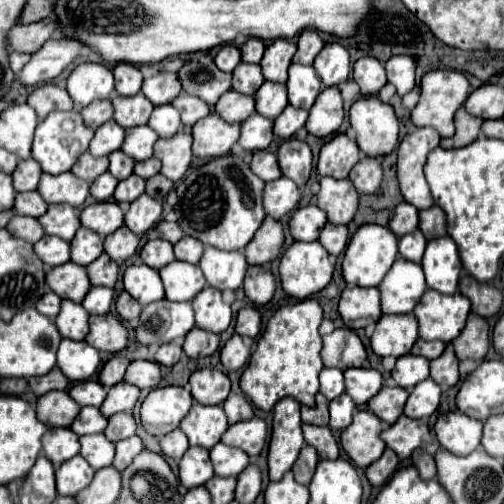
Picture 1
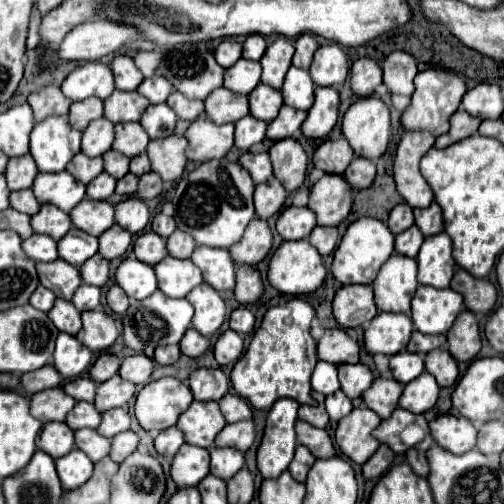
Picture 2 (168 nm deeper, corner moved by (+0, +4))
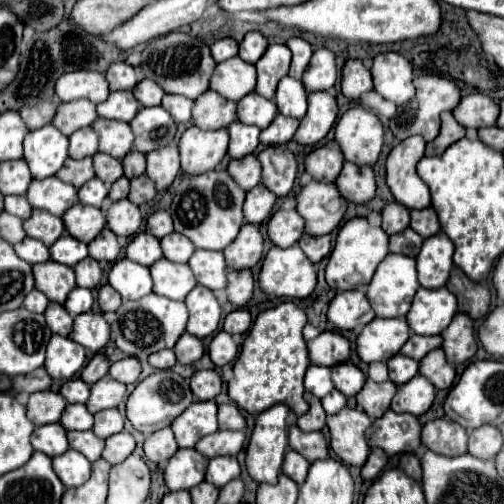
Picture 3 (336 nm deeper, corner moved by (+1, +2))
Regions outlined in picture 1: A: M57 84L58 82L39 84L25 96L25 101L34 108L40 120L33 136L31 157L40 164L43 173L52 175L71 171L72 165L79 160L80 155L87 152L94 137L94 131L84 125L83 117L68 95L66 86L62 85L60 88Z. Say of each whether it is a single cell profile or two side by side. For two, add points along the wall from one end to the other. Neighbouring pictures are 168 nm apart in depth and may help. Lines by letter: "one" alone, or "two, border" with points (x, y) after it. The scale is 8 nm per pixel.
A: two, border (75, 108), (69, 110), (54, 109), (40, 120)

